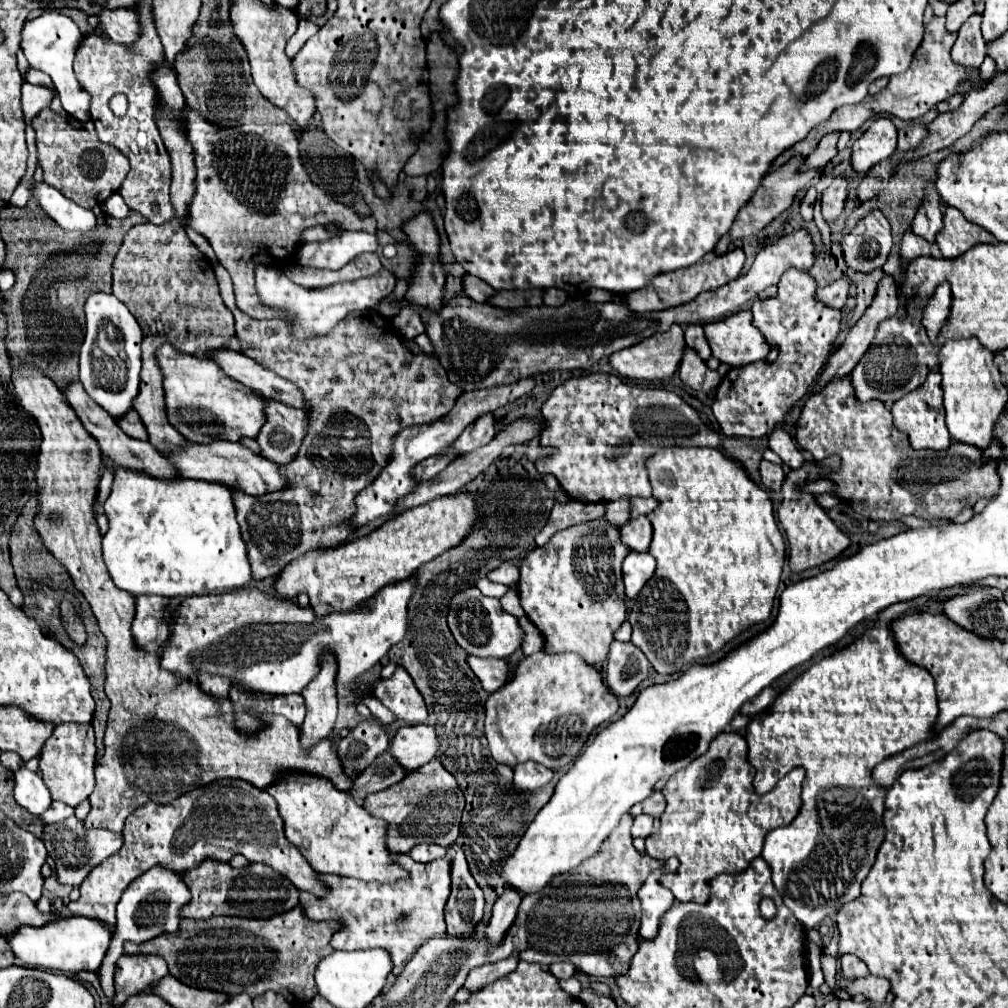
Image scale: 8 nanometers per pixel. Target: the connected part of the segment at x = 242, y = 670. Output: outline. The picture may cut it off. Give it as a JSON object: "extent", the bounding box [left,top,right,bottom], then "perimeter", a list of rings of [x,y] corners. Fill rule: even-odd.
{"extent":[159,575,417,695],"perimeter":[[[411,575],[411,579],[403,579],[403,583],[389,583],[369,603],[361,603],[361,607],[353,611],[333,611],[325,617],[315,617],[313,609],[301,609],[295,601],[271,597],[269,593],[257,591],[257,589],[237,589],[231,593],[221,595],[199,595],[189,597],[179,603],[175,609],[175,615],[171,619],[171,635],[167,643],[161,649],[159,665],[165,671],[175,673],[181,679],[197,679],[201,671],[209,675],[221,675],[229,677],[231,685],[241,687],[247,695],[289,695],[289,693],[301,693],[311,679],[317,677],[321,671],[321,659],[325,655],[331,655],[337,663],[337,675],[335,683],[353,683],[361,673],[371,669],[395,643],[399,643],[405,637],[407,631],[407,605],[409,599],[415,593],[417,575]],[[301,623],[309,627],[309,639],[301,643]]]}

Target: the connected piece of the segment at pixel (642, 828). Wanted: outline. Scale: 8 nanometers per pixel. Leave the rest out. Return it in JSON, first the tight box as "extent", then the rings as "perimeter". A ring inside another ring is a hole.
{"extent":[631,815,653,837],"perimeter":[[[637,815],[631,827],[633,837],[647,837],[647,833],[651,833],[653,827],[653,817],[651,815]]]}

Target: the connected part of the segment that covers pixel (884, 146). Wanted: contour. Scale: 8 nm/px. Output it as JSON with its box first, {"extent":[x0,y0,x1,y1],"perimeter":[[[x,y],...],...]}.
{"extent":[851,117,897,173],"perimeter":[[[879,117],[853,143],[851,165],[857,173],[867,173],[879,161],[891,157],[897,149],[897,129],[887,117]]]}

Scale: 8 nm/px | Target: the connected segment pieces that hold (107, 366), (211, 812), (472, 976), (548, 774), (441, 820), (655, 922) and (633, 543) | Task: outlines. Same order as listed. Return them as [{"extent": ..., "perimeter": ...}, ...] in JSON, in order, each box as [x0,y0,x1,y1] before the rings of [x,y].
[{"extent":[79,293,147,439],"perimeter":[[[91,293],[85,301],[85,341],[79,355],[79,381],[89,397],[101,405],[111,417],[117,419],[117,425],[135,439],[147,439],[145,425],[137,411],[133,411],[133,399],[139,391],[139,373],[141,373],[141,327],[135,317],[129,313],[125,303],[121,303],[113,293]]]},{"extent":[67,779,325,925],"perimeter":[[[217,779],[205,787],[177,797],[173,803],[147,803],[133,811],[125,821],[123,847],[87,875],[85,883],[81,883],[81,897],[71,901],[67,909],[73,915],[113,925],[115,905],[117,899],[121,899],[121,891],[125,891],[125,887],[129,887],[137,875],[149,871],[149,867],[165,863],[165,867],[173,867],[173,871],[181,871],[183,875],[205,859],[227,863],[233,855],[243,855],[243,851],[249,863],[273,867],[297,889],[311,891],[317,897],[325,895],[325,887],[315,879],[311,865],[305,861],[299,849],[285,839],[283,819],[277,811],[275,799],[267,791],[261,791],[243,779]]]},{"extent":[465,955,519,993],"perimeter":[[[513,955],[513,957],[509,957],[509,959],[503,959],[503,961],[495,963],[495,965],[489,965],[489,963],[487,963],[487,965],[481,965],[481,967],[471,969],[471,971],[469,971],[469,977],[467,977],[467,981],[465,981],[467,989],[469,989],[471,993],[475,993],[475,991],[483,989],[485,985],[501,979],[503,975],[511,973],[511,971],[517,967],[517,961],[519,961],[517,955]]]},{"extent":[513,761,553,791],"perimeter":[[[535,761],[519,763],[517,767],[513,767],[513,773],[513,783],[521,791],[535,791],[539,787],[545,787],[553,779],[553,771]]]},{"extent":[365,759,465,853],"perimeter":[[[439,759],[419,767],[419,771],[409,771],[401,783],[365,797],[365,809],[373,813],[373,817],[387,821],[387,847],[391,853],[409,853],[409,849],[419,843],[449,847],[459,837],[463,807],[465,799],[457,781],[443,769]]]},{"extent":[639,873,675,939],"perimeter":[[[651,873],[649,879],[643,883],[643,887],[639,889],[639,899],[641,899],[641,909],[643,909],[639,933],[645,939],[653,939],[657,935],[661,915],[675,901],[673,893],[669,889],[661,887],[657,877],[659,877],[659,873]]]},{"extent":[619,515,653,551],"perimeter":[[[645,515],[637,517],[637,519],[631,519],[629,523],[625,523],[621,529],[619,529],[619,535],[621,535],[621,541],[631,547],[633,551],[647,551],[649,549],[649,543],[651,543],[651,535],[653,535],[653,529],[651,529],[651,523]]]}]

